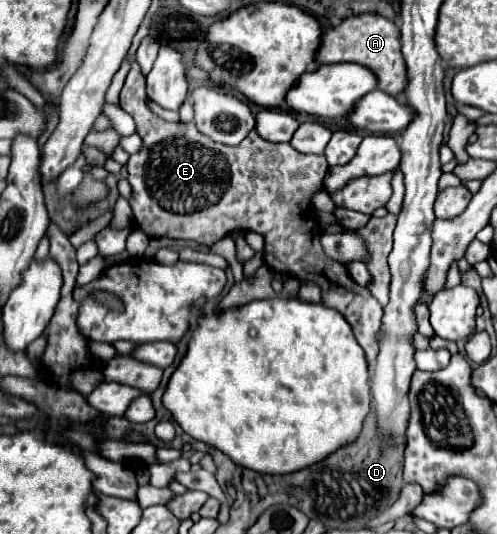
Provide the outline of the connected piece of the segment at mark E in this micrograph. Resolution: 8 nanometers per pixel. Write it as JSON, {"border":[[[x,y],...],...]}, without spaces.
{"border":[[[132,62],[132,68],[128,72],[128,78],[124,82],[124,88],[120,92],[120,108],[126,110],[136,120],[136,132],[144,140],[144,148],[130,156],[126,168],[128,168],[128,182],[132,186],[130,196],[130,208],[134,214],[134,224],[138,230],[142,230],[148,238],[176,238],[176,240],[194,240],[202,246],[214,246],[218,240],[228,236],[230,232],[238,230],[252,230],[264,236],[266,248],[264,254],[268,256],[268,268],[282,274],[292,276],[298,280],[316,280],[316,284],[322,288],[322,302],[334,310],[338,310],[352,326],[354,336],[358,344],[366,352],[366,360],[374,364],[374,358],[378,354],[378,344],[374,340],[376,330],[382,326],[382,308],[380,304],[368,294],[366,288],[358,286],[346,272],[344,264],[330,260],[322,246],[320,246],[320,226],[312,216],[306,216],[304,210],[312,210],[306,192],[320,188],[322,178],[328,172],[326,156],[312,156],[312,154],[300,154],[292,150],[290,144],[272,144],[258,136],[256,130],[252,130],[238,146],[224,146],[218,142],[212,142],[208,136],[200,134],[192,122],[168,122],[156,116],[148,108],[148,96],[146,96],[146,76],[140,74],[138,62]]]}

